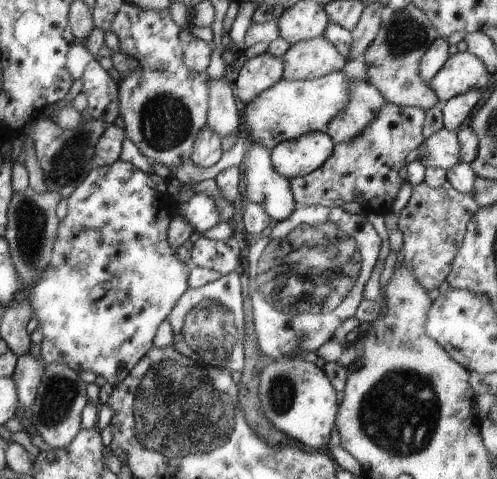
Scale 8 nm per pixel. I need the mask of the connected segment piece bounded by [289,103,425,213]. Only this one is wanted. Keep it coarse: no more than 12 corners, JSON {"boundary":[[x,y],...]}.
{"boundary":[[384,104],[320,168],[298,206],[390,211],[425,140],[423,108]]}

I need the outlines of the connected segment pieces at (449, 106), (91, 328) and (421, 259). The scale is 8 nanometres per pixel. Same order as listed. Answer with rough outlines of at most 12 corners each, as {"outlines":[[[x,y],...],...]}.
{"outlines":[[[479,86],[443,106],[443,128],[457,131],[480,100]],[[96,165],[28,292],[45,364],[120,384],[188,290],[170,178]],[[412,187],[399,214],[404,268],[431,291],[447,280],[472,193]]]}

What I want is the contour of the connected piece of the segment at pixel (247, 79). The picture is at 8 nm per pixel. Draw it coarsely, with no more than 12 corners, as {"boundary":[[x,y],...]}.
{"boundary":[[262,52],[240,68],[236,96],[248,104],[283,78],[283,59]]}

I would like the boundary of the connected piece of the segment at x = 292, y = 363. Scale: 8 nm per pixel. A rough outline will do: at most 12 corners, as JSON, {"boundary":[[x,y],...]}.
{"boundary":[[299,356],[260,374],[274,428],[327,448],[340,404],[323,368]]}

